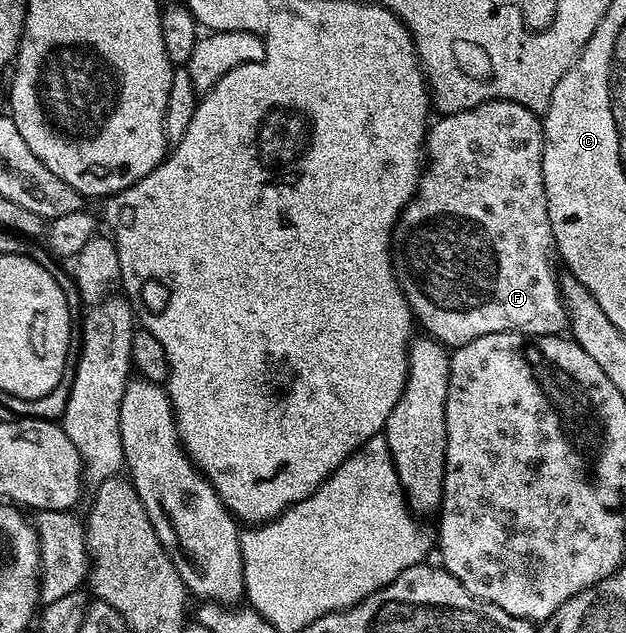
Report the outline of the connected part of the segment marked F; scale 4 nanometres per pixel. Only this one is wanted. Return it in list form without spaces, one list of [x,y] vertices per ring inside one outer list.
[[[491,98],[476,108],[444,114],[437,120],[429,123],[426,132],[428,161],[418,179],[418,191],[402,209],[392,235],[394,275],[417,325],[447,348],[489,334],[561,335],[568,323],[550,263],[555,245],[544,192],[542,118],[524,104]]]

